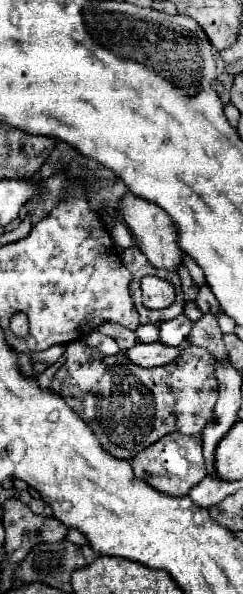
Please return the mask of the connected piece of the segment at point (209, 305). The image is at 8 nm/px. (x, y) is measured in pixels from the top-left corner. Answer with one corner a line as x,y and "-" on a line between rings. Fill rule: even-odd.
208,283
200,287
200,293
198,293
198,297
196,297
196,305
202,309
202,313
208,313
208,311
218,309
218,301
216,301
212,289
208,287

